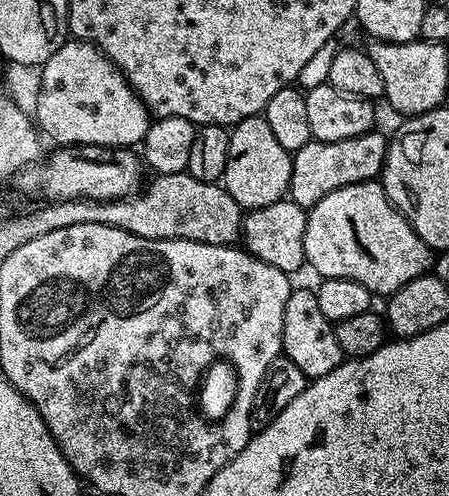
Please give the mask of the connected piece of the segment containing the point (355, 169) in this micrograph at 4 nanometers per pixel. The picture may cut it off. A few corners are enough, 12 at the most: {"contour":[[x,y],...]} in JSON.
{"contour":[[378,130],[293,153],[289,199],[309,210],[332,190],[374,180]]}

